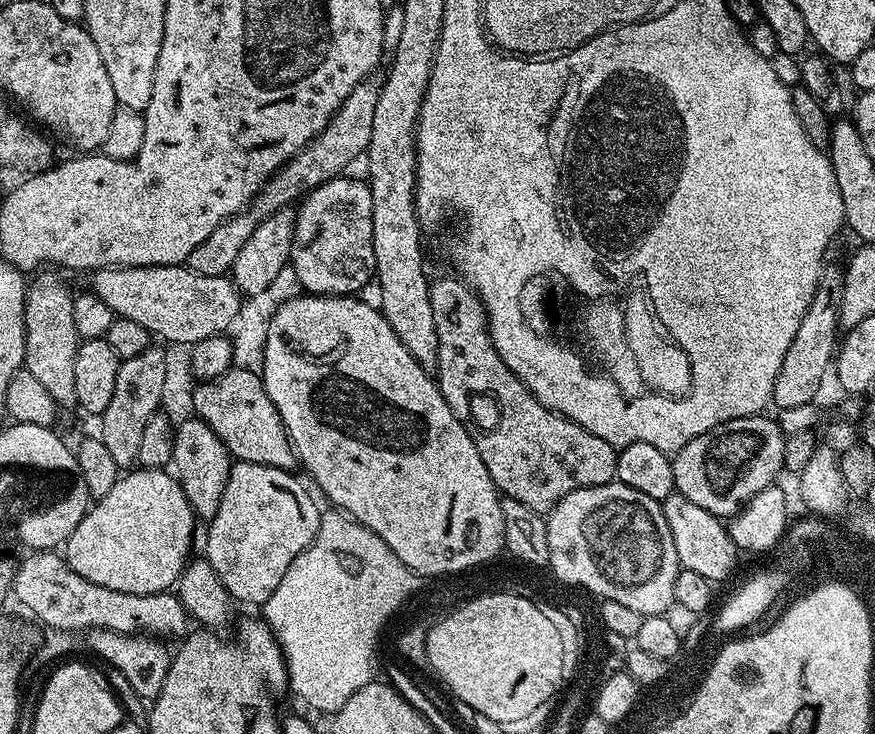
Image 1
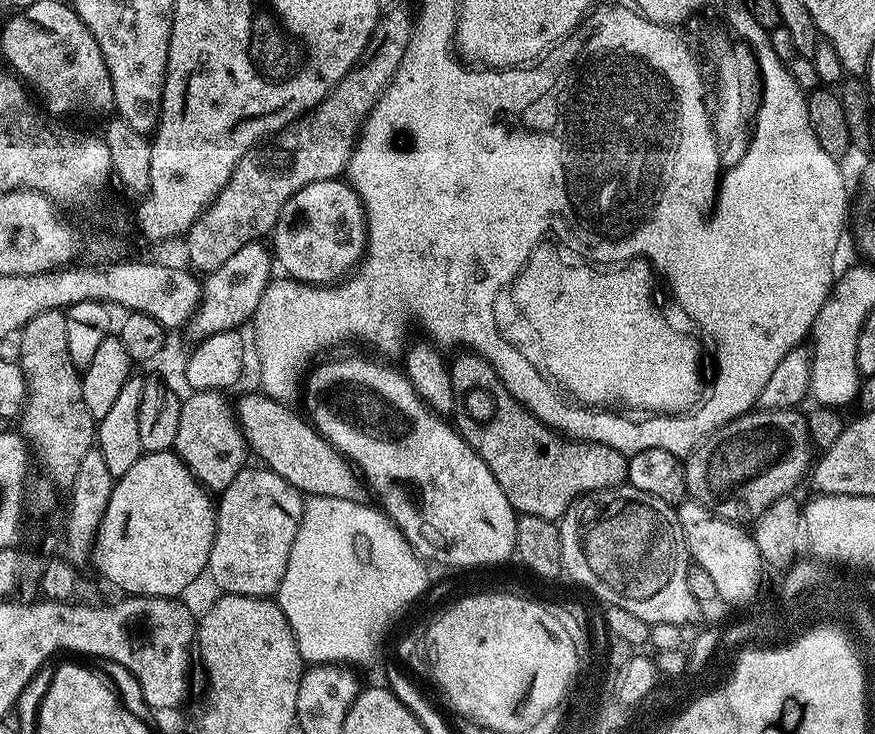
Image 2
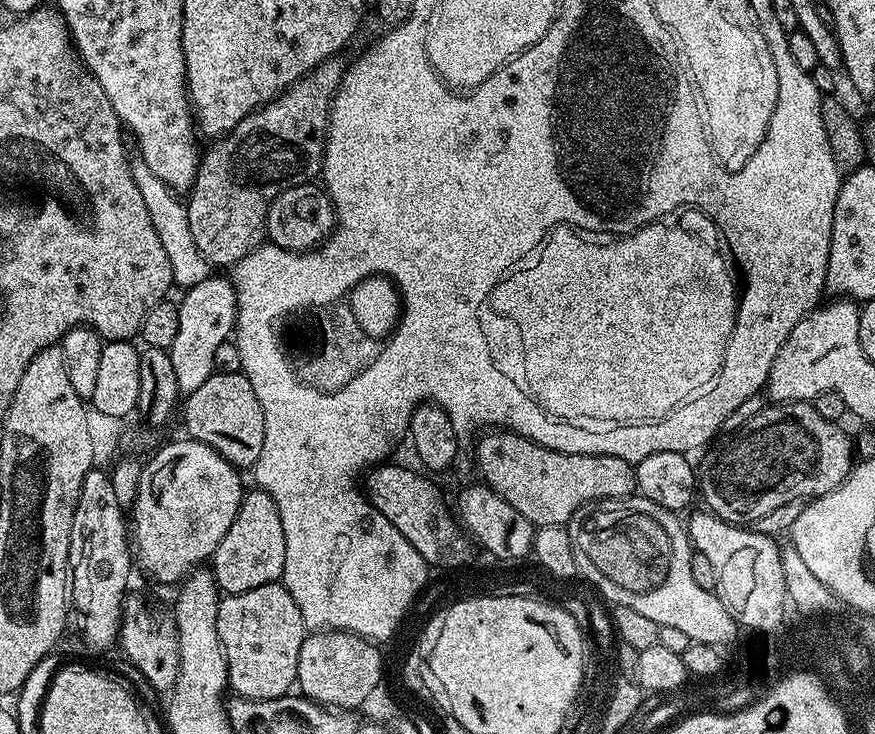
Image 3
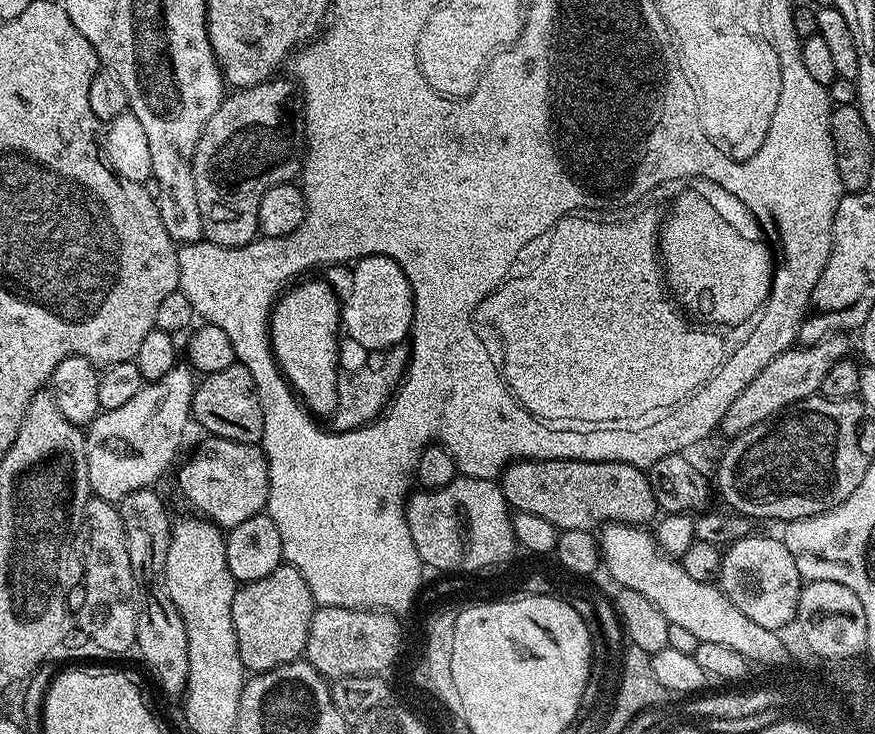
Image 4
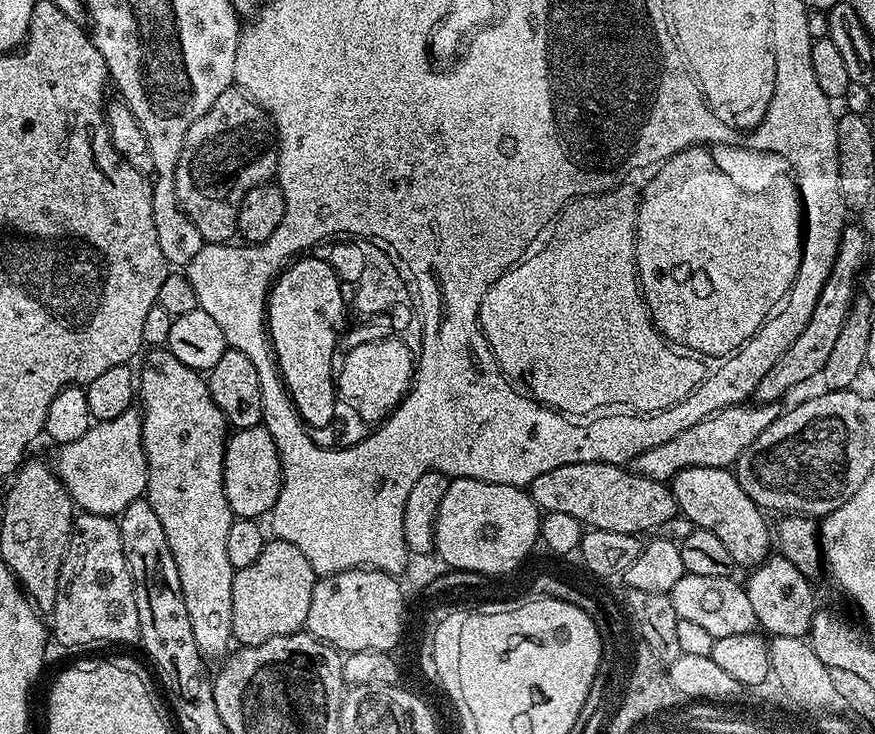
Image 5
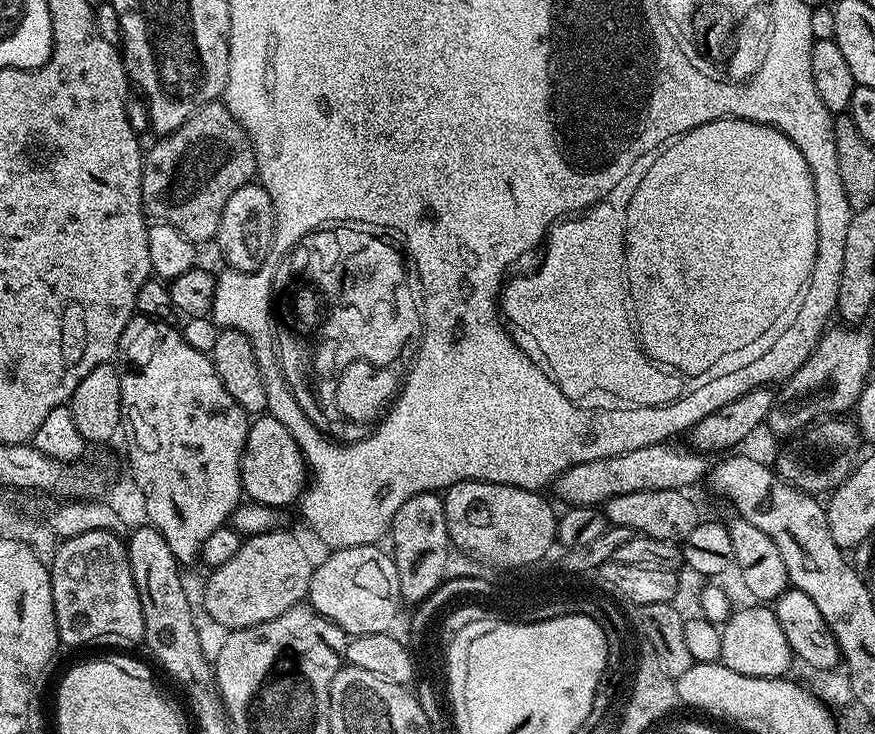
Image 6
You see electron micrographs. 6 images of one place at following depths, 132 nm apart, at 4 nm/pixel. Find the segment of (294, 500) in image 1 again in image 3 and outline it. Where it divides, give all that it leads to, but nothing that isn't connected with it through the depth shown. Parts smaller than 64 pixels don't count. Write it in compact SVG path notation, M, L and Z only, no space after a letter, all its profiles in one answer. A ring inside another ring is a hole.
M259 490L245 491L238 514L234 522L230 522L226 538L218 542L210 561L216 587L221 593L233 596L254 590L254 586L275 584L283 577L285 562L286 534L282 534L282 518L278 514L278 506L274 506L274 498Z

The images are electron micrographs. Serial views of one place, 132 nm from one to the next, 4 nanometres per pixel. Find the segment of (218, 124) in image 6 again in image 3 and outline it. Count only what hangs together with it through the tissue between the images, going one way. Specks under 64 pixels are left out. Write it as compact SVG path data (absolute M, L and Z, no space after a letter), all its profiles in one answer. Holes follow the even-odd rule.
M329 58L320 63L317 68L297 84L291 84L286 91L275 96L268 104L262 105L257 112L252 112L246 118L242 118L242 122L238 122L238 126L234 126L234 130L230 130L227 136L217 139L216 144L209 152L205 151L200 157L200 168L196 171L196 180L192 183L192 190L186 200L188 209L188 225L190 226L190 234L194 238L194 246L198 246L198 250L208 259L209 265L228 264L227 266L236 265L242 258L246 258L259 248L266 240L266 229L268 226L268 211L274 202L274 198L278 198L278 194L282 194L286 190L290 190L299 184L313 183L321 175L324 167L324 143L328 137L328 115L332 112L332 100L336 96L336 89L340 86L340 78L344 74L345 65L339 64L339 59Z

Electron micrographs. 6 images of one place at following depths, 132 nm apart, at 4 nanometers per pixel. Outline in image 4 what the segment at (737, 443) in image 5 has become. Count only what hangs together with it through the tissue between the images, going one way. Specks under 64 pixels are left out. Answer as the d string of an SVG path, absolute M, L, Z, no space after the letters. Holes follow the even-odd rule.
M837 334L828 336L817 344L787 348L782 354L775 356L770 366L766 366L766 370L762 370L762 374L758 374L758 378L754 378L754 382L750 382L750 386L746 386L746 390L742 390L738 398L734 398L730 410L726 410L722 418L719 431L725 432L725 437L728 438L741 436L746 430L766 422L771 416L780 415L790 405L817 395L822 378L826 378L830 366L849 355L848 340L847 335Z

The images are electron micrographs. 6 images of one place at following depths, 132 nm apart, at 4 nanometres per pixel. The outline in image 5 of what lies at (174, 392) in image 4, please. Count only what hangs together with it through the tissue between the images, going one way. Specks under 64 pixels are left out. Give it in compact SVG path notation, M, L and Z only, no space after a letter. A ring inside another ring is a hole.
M135 407L118 418L93 423L92 427L69 444L59 445L54 471L66 486L73 505L81 513L119 517L130 502L141 499L148 491L148 463L142 442L142 416Z

